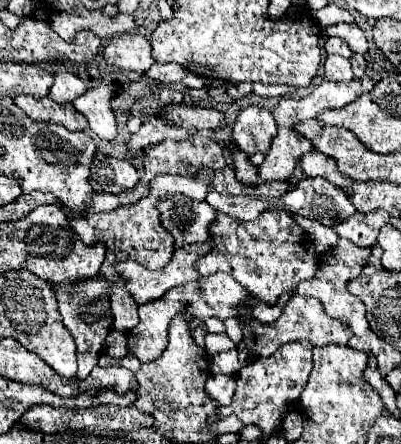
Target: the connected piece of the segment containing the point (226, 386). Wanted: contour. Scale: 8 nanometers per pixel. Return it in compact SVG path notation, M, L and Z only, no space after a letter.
M213 375L207 379L207 393L219 401L221 405L229 405L231 397L235 393L235 377L227 377L227 375Z

